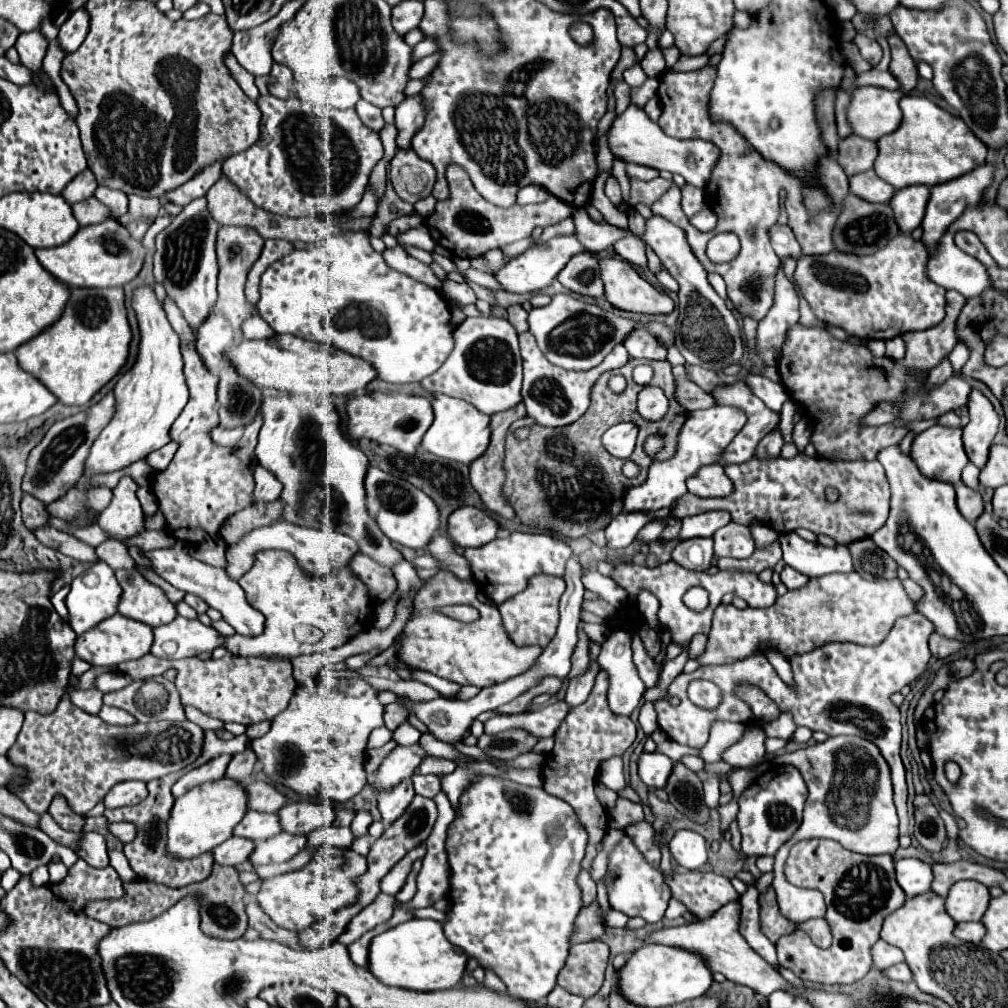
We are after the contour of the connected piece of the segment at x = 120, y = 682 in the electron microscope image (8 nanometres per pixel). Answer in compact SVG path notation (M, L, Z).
M108 672L108 674L100 674L96 678L96 688L100 692L112 692L112 690L118 690L118 688L124 688L126 684L130 684L132 678L128 674L122 674L122 672Z

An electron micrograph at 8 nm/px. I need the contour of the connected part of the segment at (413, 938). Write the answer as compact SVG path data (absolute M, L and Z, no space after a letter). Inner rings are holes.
M408 920L382 934L370 944L370 972L386 986L398 986L408 990L446 990L460 984L466 970L468 956L454 948L444 934L442 922L436 920Z

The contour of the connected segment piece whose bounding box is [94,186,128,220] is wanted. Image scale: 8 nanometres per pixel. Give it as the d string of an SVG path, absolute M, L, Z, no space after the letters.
M98 186L94 196L112 210L112 218L116 218L116 220L122 214L128 212L128 198L122 190L112 190L112 188L106 188L106 186Z

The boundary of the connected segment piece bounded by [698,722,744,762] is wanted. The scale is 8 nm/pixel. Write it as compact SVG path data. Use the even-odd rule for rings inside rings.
M718 722L718 724L714 724L712 730L710 730L710 740L708 740L708 744L700 750L698 756L700 756L704 762L714 762L714 760L716 760L714 752L718 752L718 760L720 760L722 752L724 752L730 744L734 744L734 742L742 736L742 732L744 732L744 724L732 724L732 722Z

